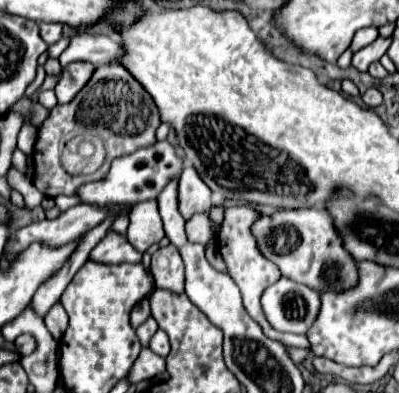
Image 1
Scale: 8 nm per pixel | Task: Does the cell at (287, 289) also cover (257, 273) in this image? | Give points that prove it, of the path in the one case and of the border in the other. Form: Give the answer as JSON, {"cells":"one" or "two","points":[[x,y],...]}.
{"cells":"two","points":[[281,277],[278,282],[266,288],[261,297],[264,314],[268,322],[276,330],[306,335]]}

